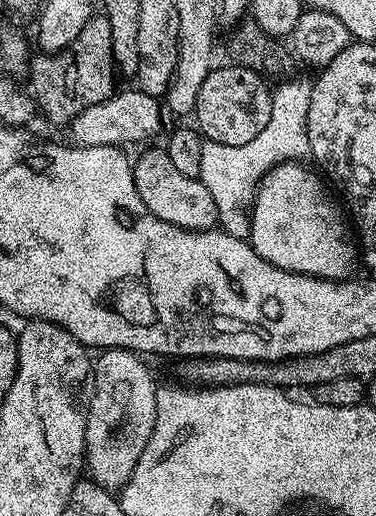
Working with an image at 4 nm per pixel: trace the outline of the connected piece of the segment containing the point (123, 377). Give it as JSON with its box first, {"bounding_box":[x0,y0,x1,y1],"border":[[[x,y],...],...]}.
{"bounding_box":[86,349,159,491],"border":[[[107,349],[97,354],[92,365],[92,392],[86,407],[86,464],[89,480],[111,491],[120,491],[132,479],[140,455],[148,439],[152,439],[152,427],[156,427],[156,395],[159,386],[154,385],[154,377],[143,358],[130,349]]]}

